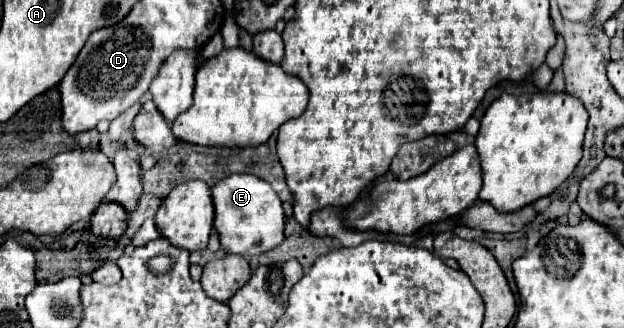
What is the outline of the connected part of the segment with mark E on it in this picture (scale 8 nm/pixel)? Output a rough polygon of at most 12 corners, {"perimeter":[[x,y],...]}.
{"perimeter":[[246,173],[212,187],[224,253],[264,255],[286,217],[270,183]]}

